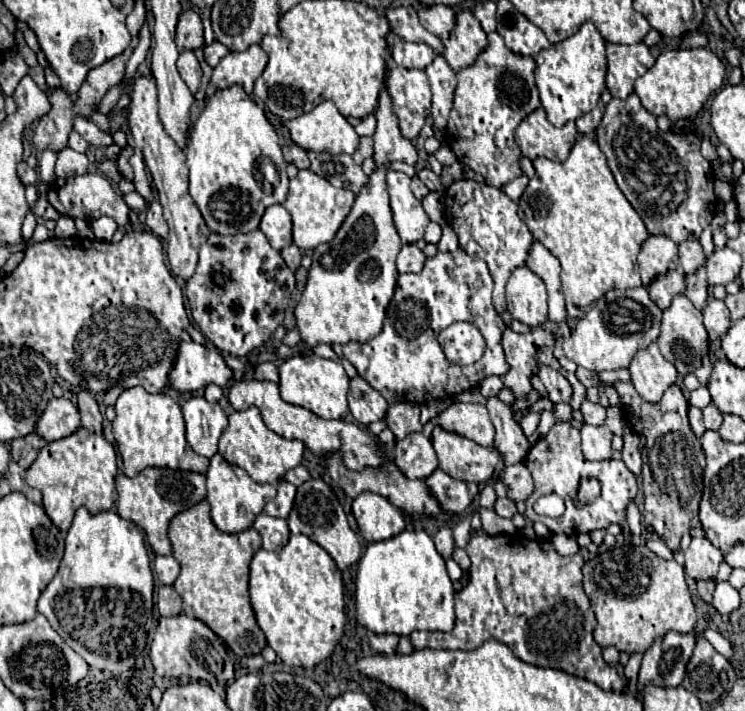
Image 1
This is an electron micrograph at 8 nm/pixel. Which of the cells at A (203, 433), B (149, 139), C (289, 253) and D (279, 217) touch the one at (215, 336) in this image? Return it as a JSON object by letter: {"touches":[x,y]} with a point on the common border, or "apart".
{"A":"apart","B":{"touches":[198,259]},"C":{"touches":[285,262]},"D":{"touches":[267,240]}}

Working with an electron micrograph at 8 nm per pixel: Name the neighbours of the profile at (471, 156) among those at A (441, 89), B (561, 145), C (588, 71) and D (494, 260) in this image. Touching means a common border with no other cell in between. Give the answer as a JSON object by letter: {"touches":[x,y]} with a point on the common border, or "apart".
{"A":{"touches":[452,103]},"B":{"touches":[517,126]},"C":{"touches":[535,82]},"D":{"touches":[490,185]}}

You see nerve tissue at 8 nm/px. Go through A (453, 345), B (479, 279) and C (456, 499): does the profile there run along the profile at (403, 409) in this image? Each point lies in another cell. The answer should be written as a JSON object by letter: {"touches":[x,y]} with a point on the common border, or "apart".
{"A":"apart","B":{"touches":[405,401]},"C":"apart"}

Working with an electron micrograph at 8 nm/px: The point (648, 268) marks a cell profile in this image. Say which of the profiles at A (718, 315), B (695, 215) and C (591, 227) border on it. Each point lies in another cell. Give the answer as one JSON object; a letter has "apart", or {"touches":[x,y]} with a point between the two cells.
{"A":"apart","B":{"touches":[665,235]},"C":{"touches":[636,261]}}

